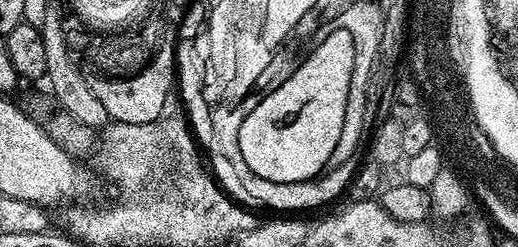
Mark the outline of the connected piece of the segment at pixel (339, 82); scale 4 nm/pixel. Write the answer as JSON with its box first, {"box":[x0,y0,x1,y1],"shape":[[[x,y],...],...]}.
{"box":[243,28,356,183],"shape":[[[349,28],[328,30],[314,44],[315,59],[311,59],[307,67],[299,67],[299,75],[291,78],[291,83],[286,83],[283,91],[275,91],[275,95],[271,95],[271,99],[267,99],[267,103],[247,119],[247,127],[243,127],[243,155],[247,155],[247,163],[259,171],[259,177],[282,183],[300,183],[316,178],[330,164],[331,154],[333,149],[337,149],[345,125],[345,97],[349,93],[349,77],[353,77],[355,38],[356,32]]]}

